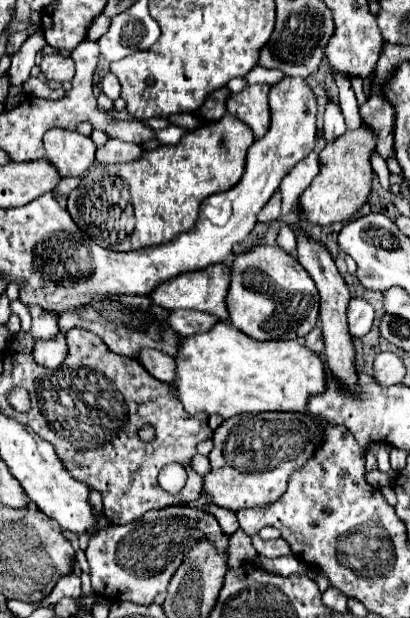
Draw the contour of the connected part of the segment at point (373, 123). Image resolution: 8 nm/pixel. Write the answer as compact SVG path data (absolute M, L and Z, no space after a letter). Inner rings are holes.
M374 96L360 106L360 116L362 124L376 134L376 152L384 160L394 158L394 106L386 98Z

